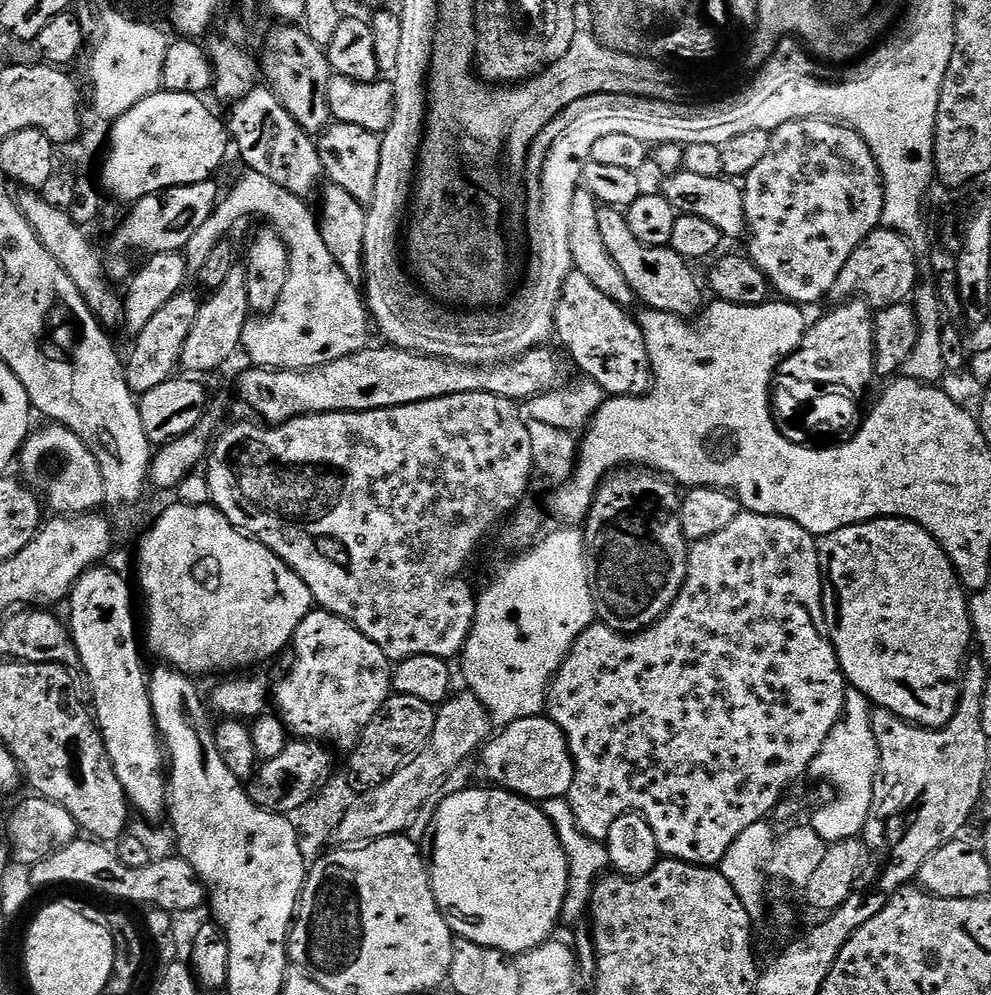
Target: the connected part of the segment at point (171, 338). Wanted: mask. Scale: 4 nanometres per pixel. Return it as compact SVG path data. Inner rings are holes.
M182 290L174 294L174 298L170 298L166 306L162 306L162 310L158 310L158 314L154 314L154 318L150 318L150 322L146 322L146 326L135 333L136 345L133 346L132 353L126 356L124 377L130 390L137 396L144 395L154 386L171 379L172 370L176 370L179 365L180 348L186 342L186 334L190 334L190 326L194 326L194 318L198 318L201 306L201 301L196 300L195 294L188 291Z

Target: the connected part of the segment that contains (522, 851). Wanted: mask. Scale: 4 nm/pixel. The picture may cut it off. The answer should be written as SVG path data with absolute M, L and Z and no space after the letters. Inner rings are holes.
M471 786L438 806L426 833L428 881L438 910L459 939L505 954L519 954L546 943L556 924L561 923L568 863L562 842L539 803L515 796L503 786L487 787Z

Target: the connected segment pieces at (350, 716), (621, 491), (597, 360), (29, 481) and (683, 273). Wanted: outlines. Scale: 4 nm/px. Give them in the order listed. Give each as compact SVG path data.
M313 610L306 618L302 618L290 652L293 652L292 669L274 684L275 715L279 716L293 737L327 742L337 749L355 748L366 726L370 726L374 714L378 714L378 710L394 692L394 668L386 654L382 654L379 646L370 642L370 638L366 638L366 634L362 634L362 630L355 628L351 622L323 610Z
M625 466L601 482L582 531L596 620L610 630L645 632L678 598L690 547L682 530L681 499L681 489L651 468Z
M575 270L571 271L565 280L556 310L555 339L560 339L564 343L569 358L584 371L581 373L587 379L598 382L598 386L602 386L602 390L608 396L643 396L652 387L648 344L644 341L639 323L628 311L627 307L606 298L606 294L602 294L602 290L598 290L598 286L594 286L594 282L586 278L586 274Z
M51 422L43 426L29 435L20 450L18 468L20 464L23 483L36 493L48 512L52 511L49 513L69 517L96 512L104 504L104 483L94 454L88 452L86 442L69 428Z
M607 206L600 208L598 231L602 233L602 242L606 242L606 250L610 254L610 258L614 258L614 266L618 266L618 270L622 270L626 282L630 282L630 290L633 297L637 301L641 300L641 305L644 308L654 308L685 318L695 317L701 311L701 281L700 284L696 281L696 276L692 273L691 266L688 265L689 261L677 254L671 246L646 246L642 242L638 242L638 238L634 238L634 233L630 231L627 215L619 208L609 208Z

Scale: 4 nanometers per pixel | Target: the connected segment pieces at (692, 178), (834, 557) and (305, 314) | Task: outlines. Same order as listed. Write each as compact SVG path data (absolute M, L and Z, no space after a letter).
M657 144L651 149L651 163L653 165L656 163L657 170L662 175L668 176L664 180L664 188L662 187L666 202L670 202L670 206L674 206L680 216L693 216L710 222L710 226L714 226L721 237L743 237L746 229L744 193L741 185L735 179L725 178L723 175L707 177L681 170L684 167L684 149L683 144Z
M881 518L866 520L863 524L846 526L834 534L823 537L818 547L820 549L820 573L824 579L824 617L828 627L828 637L838 654L838 662L840 669L844 672L845 681L851 687L857 688L875 707L890 710L896 716L901 716L902 719L908 721L909 724L922 728L945 728L951 722L952 715L956 713L956 707L960 701L962 669L969 655L967 654L968 647L973 647L974 633L969 597L966 595L966 589L961 584L950 558L942 550L942 546L938 546L934 537L912 520Z
M251 170L243 173L244 181L237 188L228 191L216 204L215 210L206 218L204 225L198 229L197 233L190 238L182 255L186 262L187 279L195 279L203 267L211 251L222 242L228 232L242 219L250 214L269 216L272 219L271 227L282 238L282 242L288 248L288 277L286 286L278 298L278 302L272 307L272 311L261 315L259 318L249 319L242 330L243 355L248 355L253 365L261 368L295 368L297 370L307 370L317 368L323 364L334 362L338 358L346 358L355 352L361 352L369 347L368 326L370 328L370 315L365 305L365 297L361 289L347 276L334 262L334 254L326 250L326 242L322 242L318 218L314 212L308 209L309 201L302 196L294 195L290 190L278 186L270 178L263 177L262 174Z

